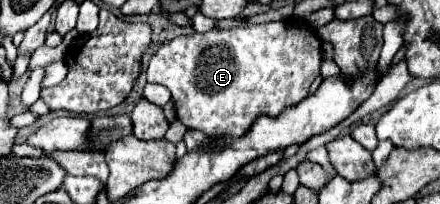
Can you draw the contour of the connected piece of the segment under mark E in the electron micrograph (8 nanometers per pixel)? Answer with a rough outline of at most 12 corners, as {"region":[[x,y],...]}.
{"region":[[296,18],[160,46],[148,82],[186,128],[242,136],[308,96],[322,40]]}

